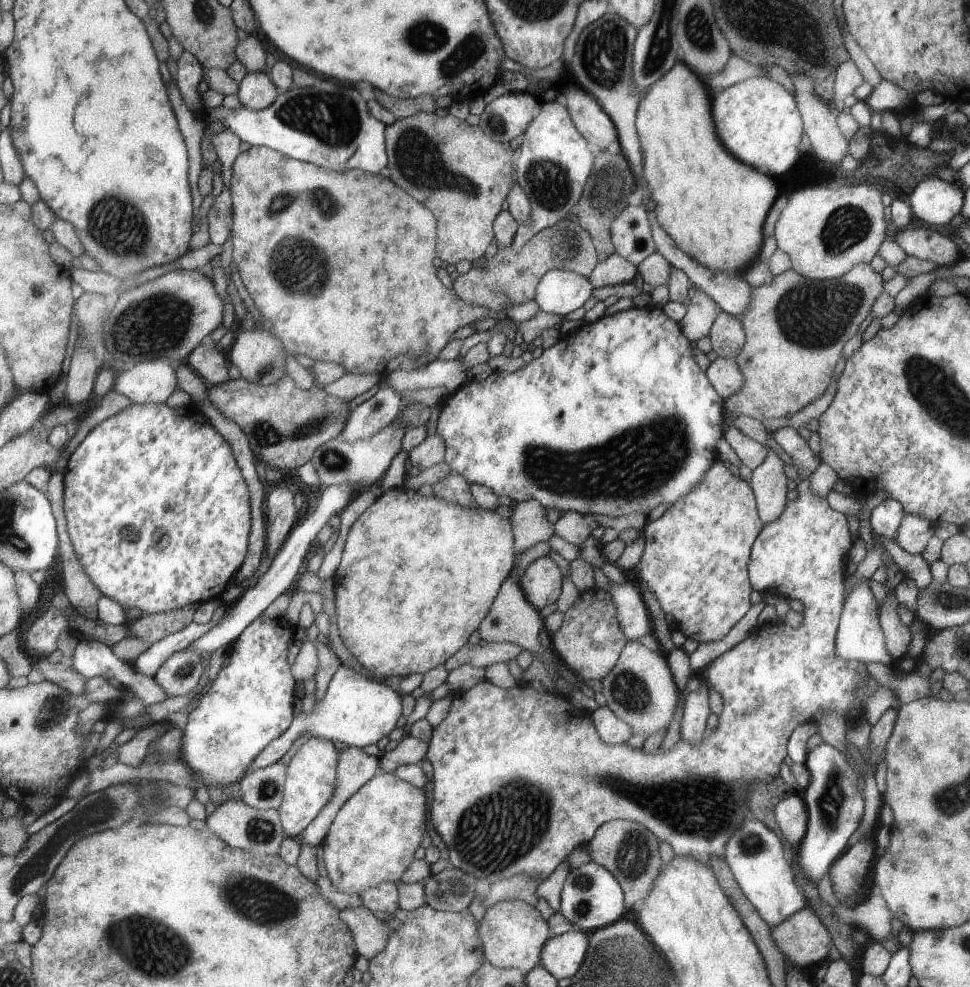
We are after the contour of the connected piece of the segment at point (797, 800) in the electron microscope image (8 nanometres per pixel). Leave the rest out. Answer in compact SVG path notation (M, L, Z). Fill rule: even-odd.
M792 794L781 800L774 809L775 819L780 825L785 842L794 847L804 838L808 815L803 797Z

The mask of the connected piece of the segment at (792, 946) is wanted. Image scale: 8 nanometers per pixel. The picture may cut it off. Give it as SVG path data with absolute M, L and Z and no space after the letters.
M809 907L772 928L772 935L785 958L798 969L828 961L828 951L834 945L826 925Z

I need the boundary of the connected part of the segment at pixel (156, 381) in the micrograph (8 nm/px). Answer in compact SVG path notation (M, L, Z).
M157 357L154 360L135 364L129 371L121 370L115 389L119 393L129 396L134 403L165 403L168 396L179 385L179 380L176 380L176 375L168 359Z

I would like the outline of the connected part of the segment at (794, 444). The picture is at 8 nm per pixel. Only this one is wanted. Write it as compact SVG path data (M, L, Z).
M790 426L778 428L771 434L772 439L780 444L782 450L785 450L792 457L792 466L799 472L801 480L810 476L819 465L819 462L816 460L814 452L810 449L808 441Z

